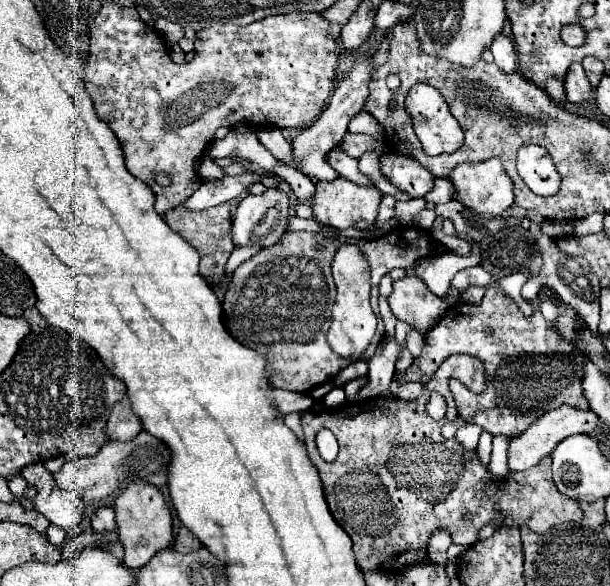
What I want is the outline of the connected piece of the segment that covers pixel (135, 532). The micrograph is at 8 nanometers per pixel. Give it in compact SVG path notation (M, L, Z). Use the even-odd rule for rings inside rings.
M132 480L116 496L114 512L118 522L118 536L124 546L124 564L132 570L142 568L158 550L172 544L172 514L158 488L144 480Z

